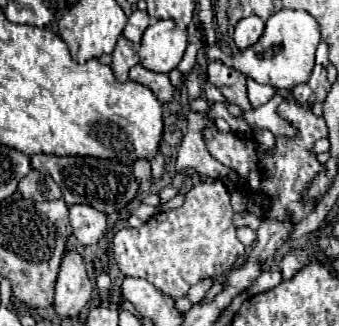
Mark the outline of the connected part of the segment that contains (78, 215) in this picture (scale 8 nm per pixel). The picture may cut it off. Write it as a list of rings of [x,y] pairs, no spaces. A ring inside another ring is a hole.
[[[89,204],[69,206],[69,222],[73,228],[73,236],[79,240],[79,244],[85,246],[97,244],[107,232],[105,214]]]

